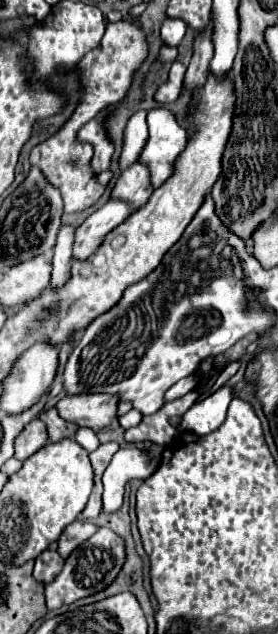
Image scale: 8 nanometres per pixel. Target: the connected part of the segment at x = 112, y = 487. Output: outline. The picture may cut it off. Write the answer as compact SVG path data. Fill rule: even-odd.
M127 447L127 449L119 449L107 471L103 473L103 485L105 485L105 493L103 493L103 511L105 513L115 513L121 503L123 503L123 493L125 493L125 485L127 481L135 479L147 479L155 473L159 461L149 459L147 455L143 457L143 453L137 447Z

